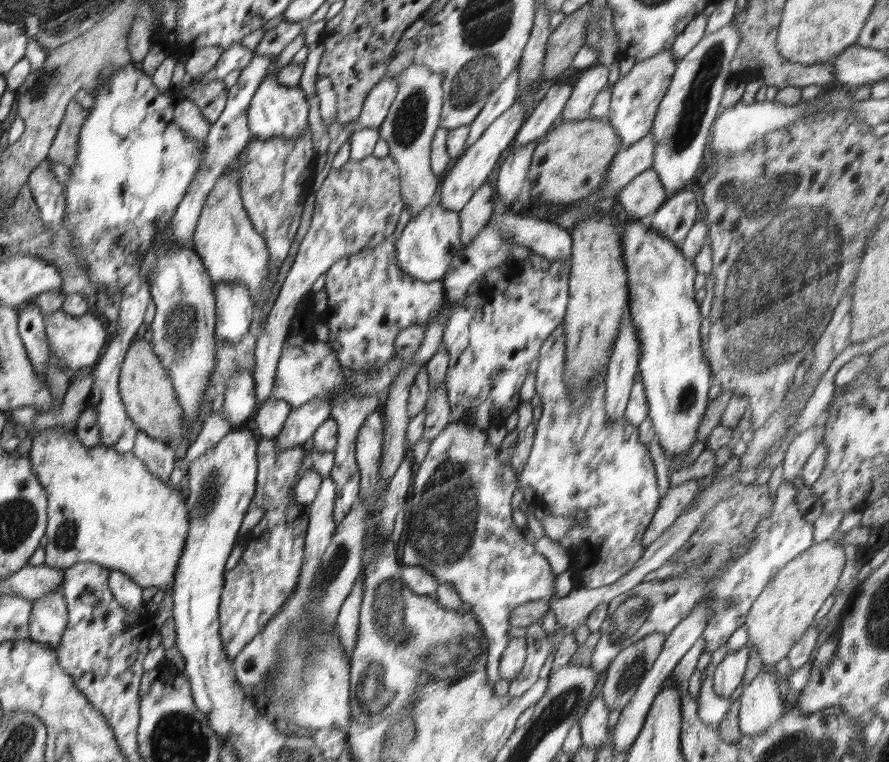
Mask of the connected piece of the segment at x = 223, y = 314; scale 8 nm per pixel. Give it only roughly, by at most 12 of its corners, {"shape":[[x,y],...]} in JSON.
{"shape":[[214,284],[215,336],[237,343],[254,302],[245,284]]}

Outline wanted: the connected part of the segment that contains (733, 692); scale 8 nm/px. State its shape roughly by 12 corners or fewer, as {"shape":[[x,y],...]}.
{"shape":[[749,648],[713,668],[713,691],[736,696],[746,674]]}

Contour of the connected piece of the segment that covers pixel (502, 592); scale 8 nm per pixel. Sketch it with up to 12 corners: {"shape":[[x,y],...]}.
{"shape":[[450,422],[407,505],[400,561],[452,583],[494,687],[514,608],[556,577],[527,544],[486,432]]}

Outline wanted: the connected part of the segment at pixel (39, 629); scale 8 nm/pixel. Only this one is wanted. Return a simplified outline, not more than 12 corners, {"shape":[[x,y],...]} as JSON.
{"shape":[[64,582],[33,602],[29,638],[58,650],[67,626]]}

